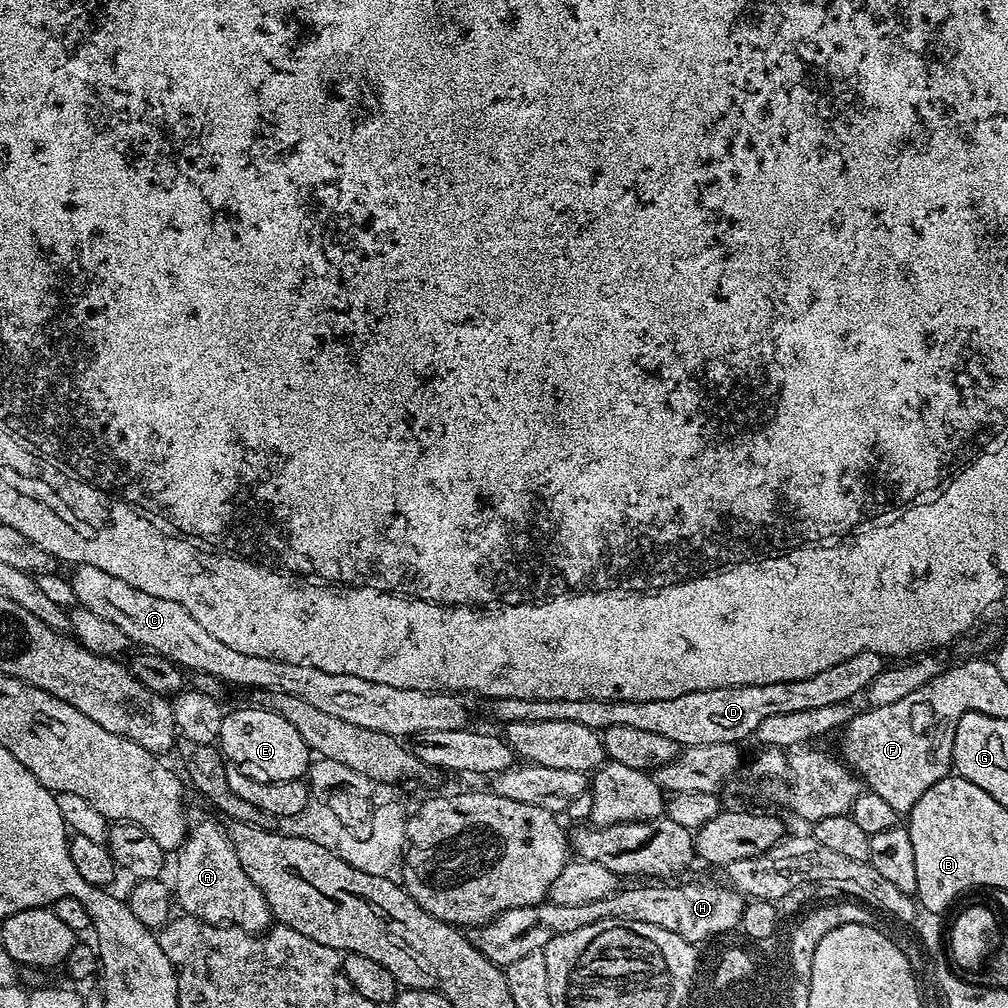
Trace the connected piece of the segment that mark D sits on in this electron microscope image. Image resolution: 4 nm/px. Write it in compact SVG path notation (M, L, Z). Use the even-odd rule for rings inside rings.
M859 652L858 654L854 654L850 658L846 658L842 662L838 662L838 666L830 666L830 670L818 670L818 674L814 674L810 678L798 678L797 680L791 680L790 682L770 682L769 684L735 684L732 688L707 688L706 690L698 690L697 692L691 692L690 694L678 694L678 698L658 698L657 700L603 700L602 698L495 698L491 701L492 704L492 716L496 720L501 720L504 726L509 724L513 724L514 722L578 722L578 726L590 726L590 730L594 730L595 732L603 734L606 730L610 730L610 726L631 726L636 728L637 730L647 730L650 734L662 734L665 738L670 738L670 742L674 742L675 744L681 745L684 748L697 748L698 746L710 746L711 744L734 744L739 745L741 743L740 740L744 740L747 736L751 737L758 730L758 726L762 726L762 722L766 722L766 718L771 718L774 714L795 714L797 710L818 710L822 706L834 706L835 704L847 704L849 702L855 701L855 696L858 697L865 691L865 689L871 686L871 683L874 682L874 678L878 676L878 674L883 671L886 667L885 657L878 655L877 652Z

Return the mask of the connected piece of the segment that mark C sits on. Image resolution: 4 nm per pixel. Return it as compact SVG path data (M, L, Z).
M78 564L73 572L76 573L71 573L70 579L79 607L90 610L90 614L98 614L98 618L106 618L106 622L114 622L133 645L141 644L141 649L157 652L189 673L212 676L225 685L261 688L264 694L290 694L334 718L354 722L354 726L366 726L366 730L382 730L382 734L397 738L415 738L421 732L433 730L458 730L469 723L465 699L459 695L406 690L382 682L370 682L366 678L354 678L354 674L330 674L318 670L314 664L295 664L258 658L258 654L242 654L242 650L233 650L218 642L214 634L206 634L204 627L187 610L182 610L178 602L134 590L134 586L122 582L122 578L114 578L114 574L98 570L98 566Z

